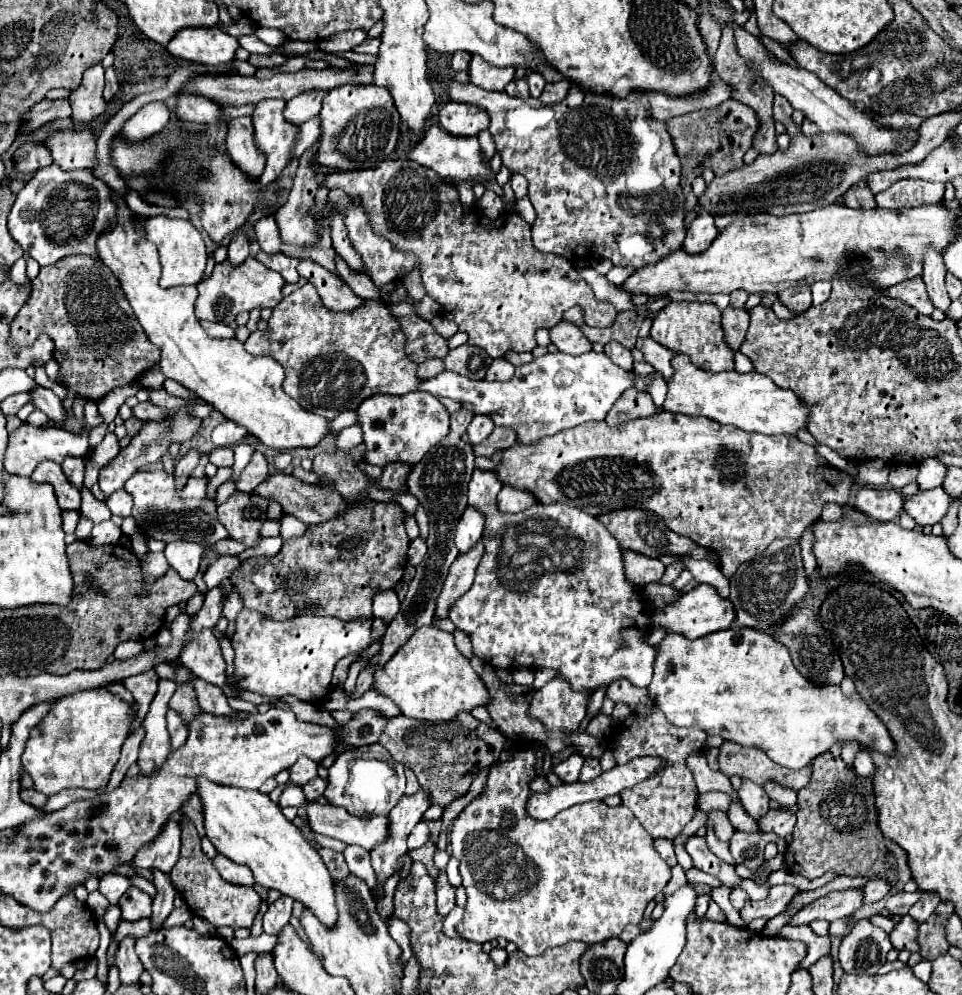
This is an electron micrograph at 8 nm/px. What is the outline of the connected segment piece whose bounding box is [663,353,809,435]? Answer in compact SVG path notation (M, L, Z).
M679 353L673 357L673 369L675 375L667 381L669 393L665 399L663 409L671 413L683 413L683 415L703 415L707 419L713 419L723 425L735 425L743 431L757 431L765 435L797 435L797 431L807 429L809 421L809 409L789 389L777 387L769 377L751 371L751 373L737 373L737 371L725 371L725 373L709 373L703 369L697 369L687 355Z

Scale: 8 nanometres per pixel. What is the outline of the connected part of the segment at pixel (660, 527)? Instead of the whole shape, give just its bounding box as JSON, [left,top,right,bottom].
[599,507,721,567]

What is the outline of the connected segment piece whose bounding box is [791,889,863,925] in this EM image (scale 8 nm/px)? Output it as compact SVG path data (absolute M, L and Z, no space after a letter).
M847 889L847 891L833 891L825 897L815 899L807 907L803 907L793 919L791 925L809 925L815 919L835 921L839 917L855 913L863 905L863 889Z

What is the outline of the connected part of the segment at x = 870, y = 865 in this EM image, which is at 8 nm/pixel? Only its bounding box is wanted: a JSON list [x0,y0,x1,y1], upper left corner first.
[785,753,897,885]

